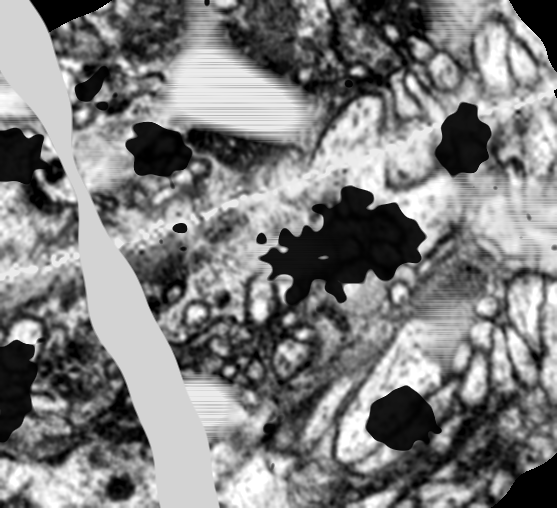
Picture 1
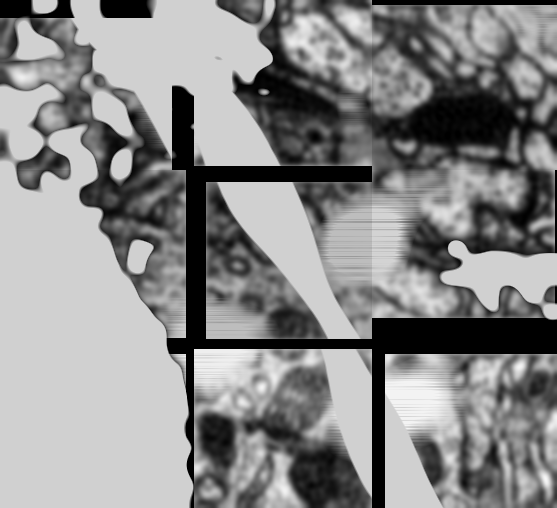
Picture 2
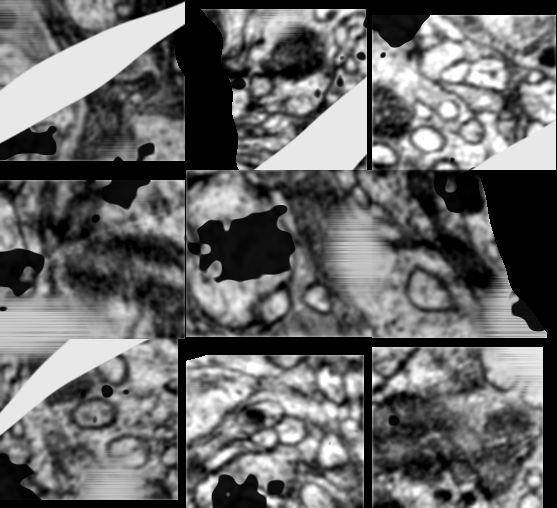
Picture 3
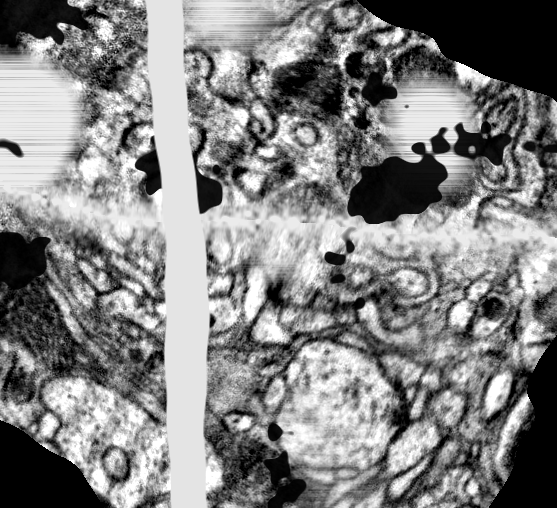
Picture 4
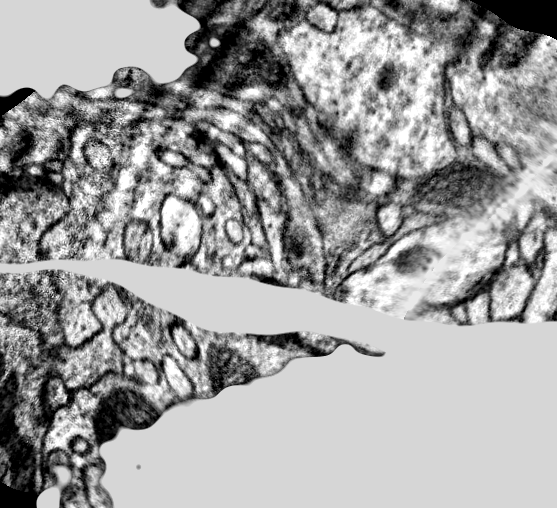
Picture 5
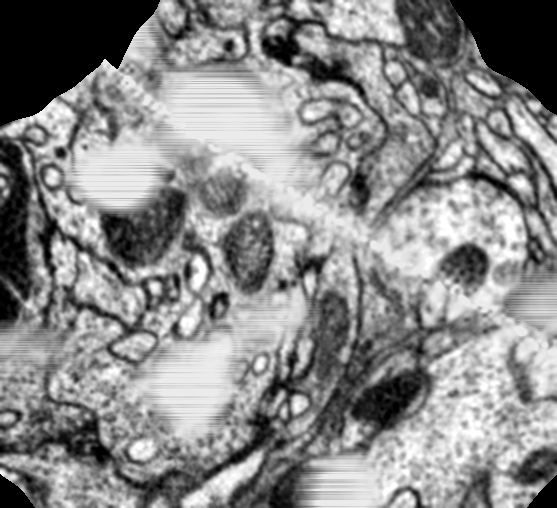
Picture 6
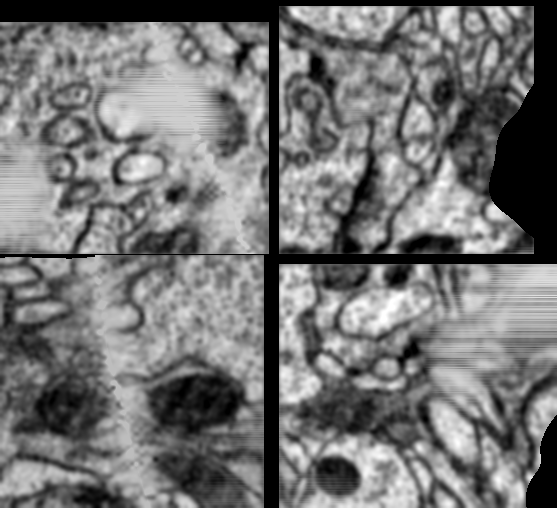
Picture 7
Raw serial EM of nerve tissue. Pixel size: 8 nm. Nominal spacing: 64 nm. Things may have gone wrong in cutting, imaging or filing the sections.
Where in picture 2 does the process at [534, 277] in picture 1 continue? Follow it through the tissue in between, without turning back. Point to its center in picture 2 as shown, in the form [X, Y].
[527, 80]

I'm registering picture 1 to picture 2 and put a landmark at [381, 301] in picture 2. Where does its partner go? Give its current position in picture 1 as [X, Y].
[309, 146]

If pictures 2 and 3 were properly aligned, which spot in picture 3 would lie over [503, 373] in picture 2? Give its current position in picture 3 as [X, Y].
[274, 453]

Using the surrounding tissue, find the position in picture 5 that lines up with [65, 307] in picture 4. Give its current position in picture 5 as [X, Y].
[235, 95]

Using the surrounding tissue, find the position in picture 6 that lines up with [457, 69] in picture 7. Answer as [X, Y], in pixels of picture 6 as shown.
[454, 95]

